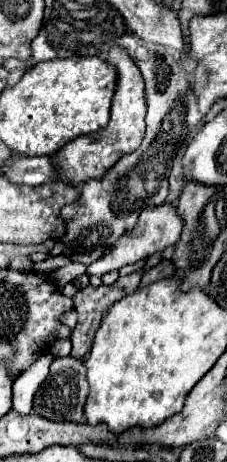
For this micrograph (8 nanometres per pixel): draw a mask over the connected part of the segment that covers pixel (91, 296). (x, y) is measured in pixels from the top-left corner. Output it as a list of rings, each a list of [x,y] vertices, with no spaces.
[[[134,271],[126,277],[118,277],[114,285],[88,285],[74,295],[74,309],[78,311],[78,323],[72,333],[72,357],[84,359],[92,349],[94,333],[102,323],[102,317],[108,313],[112,303],[134,293],[142,281],[144,271]]]

